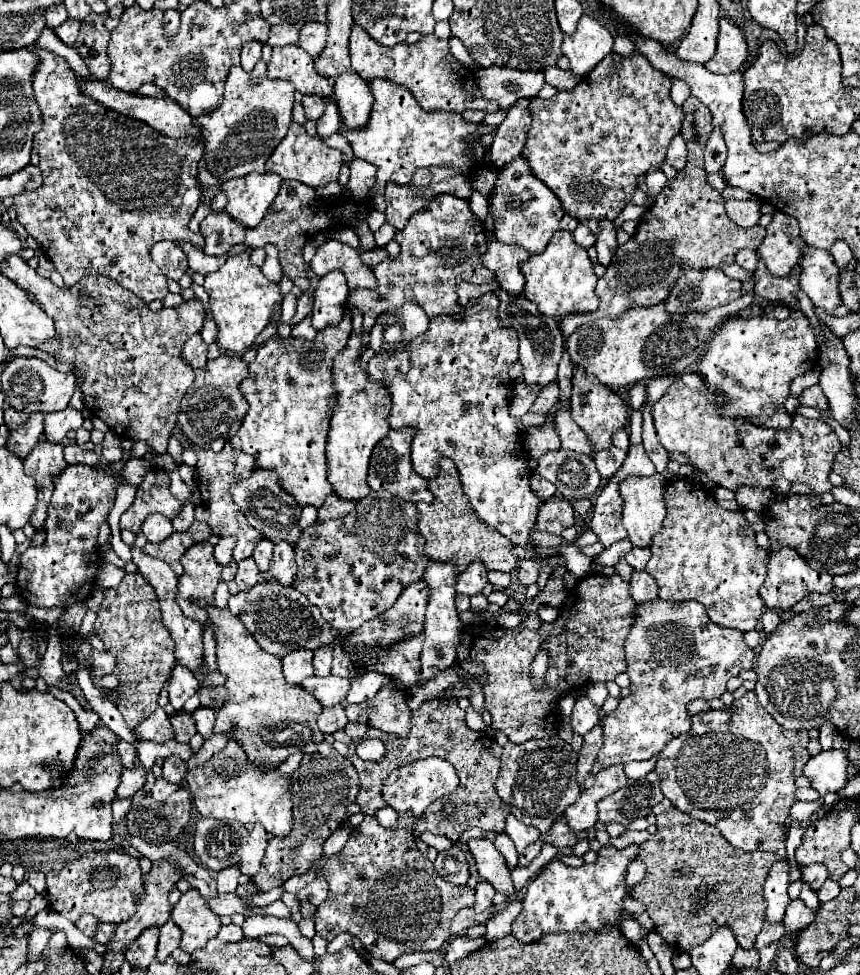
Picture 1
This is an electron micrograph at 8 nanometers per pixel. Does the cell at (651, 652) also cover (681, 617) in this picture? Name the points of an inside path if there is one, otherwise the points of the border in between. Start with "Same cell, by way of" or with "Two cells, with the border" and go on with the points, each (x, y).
Same cell, by way of (666, 635)

